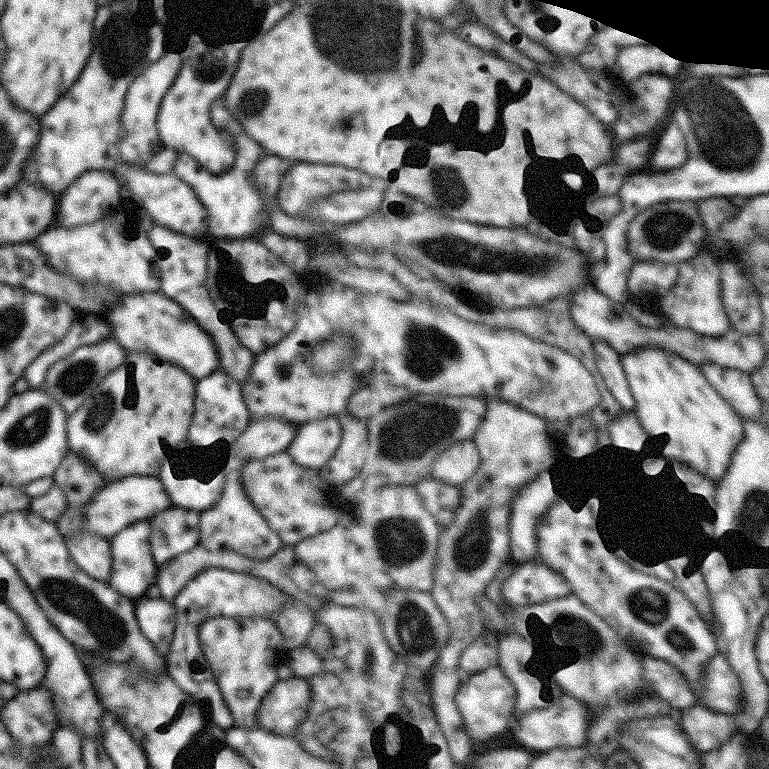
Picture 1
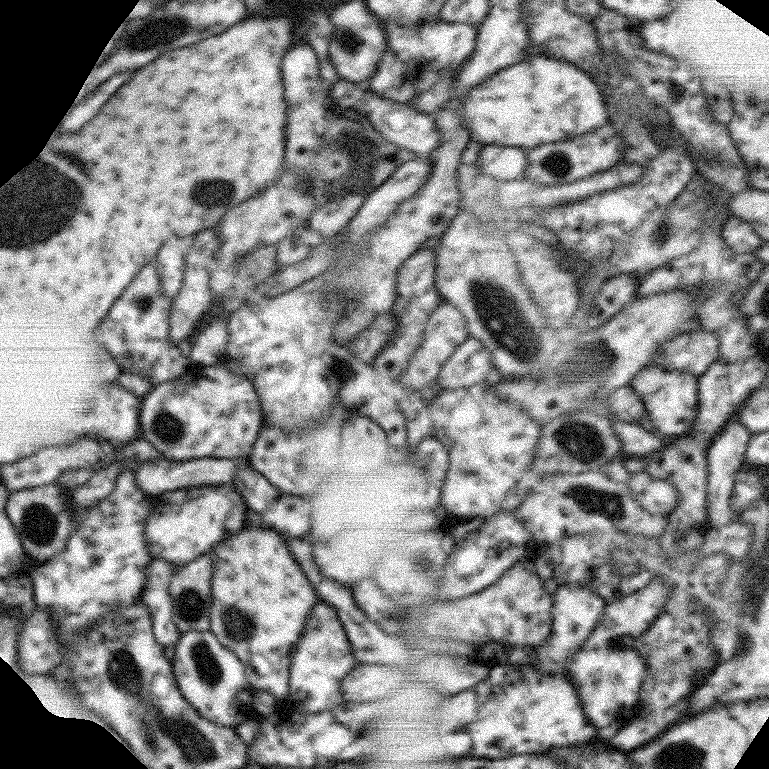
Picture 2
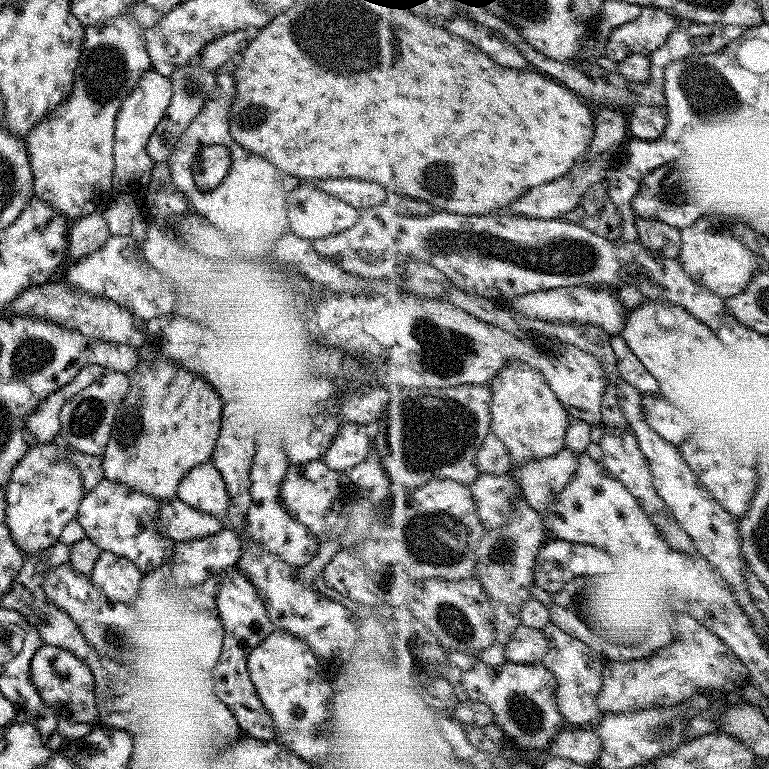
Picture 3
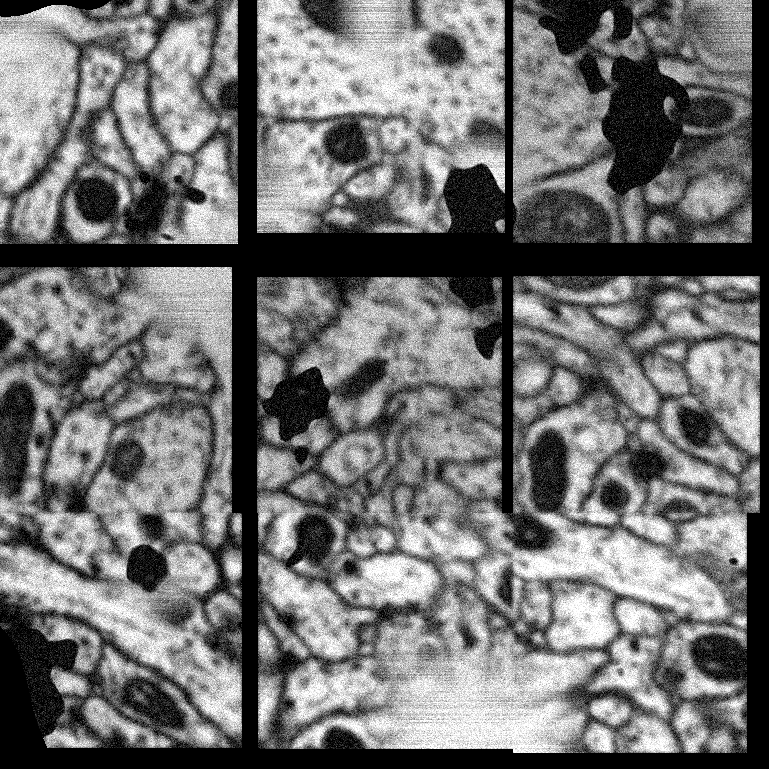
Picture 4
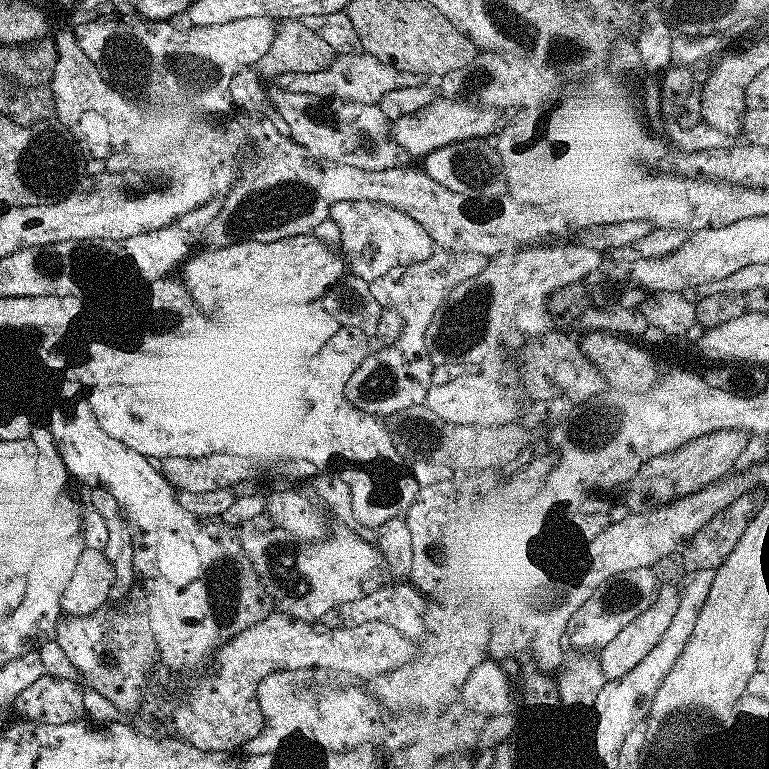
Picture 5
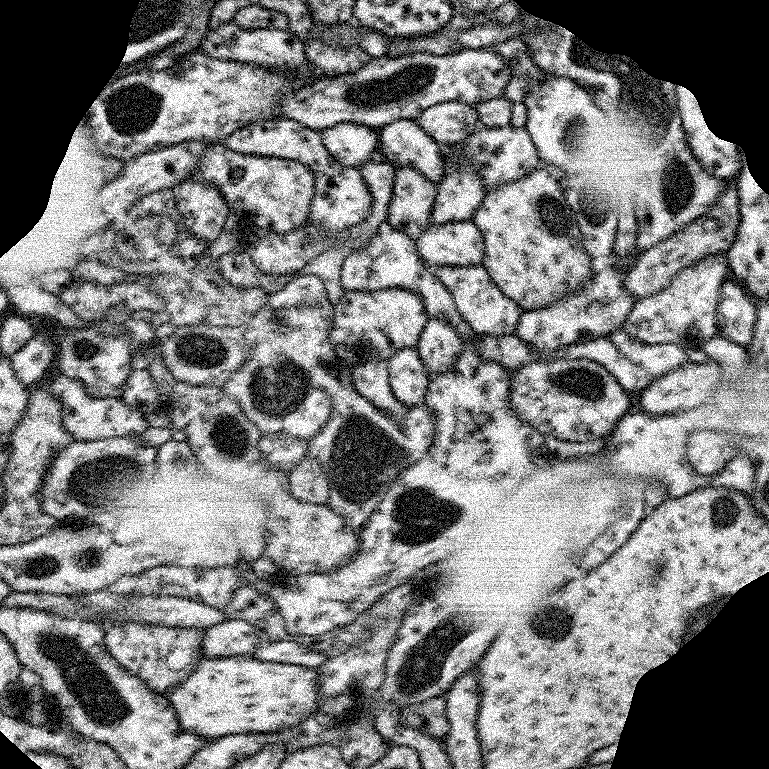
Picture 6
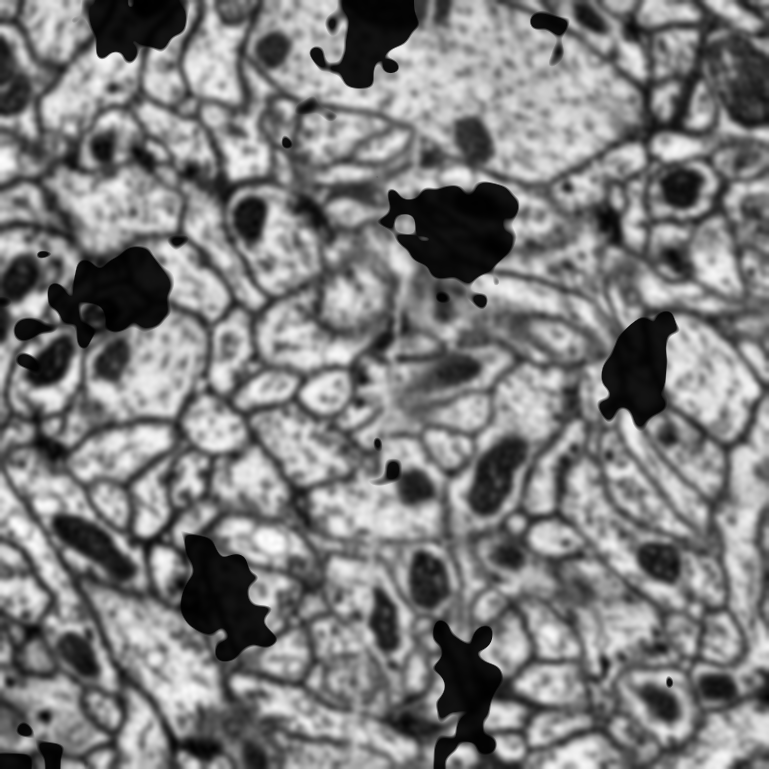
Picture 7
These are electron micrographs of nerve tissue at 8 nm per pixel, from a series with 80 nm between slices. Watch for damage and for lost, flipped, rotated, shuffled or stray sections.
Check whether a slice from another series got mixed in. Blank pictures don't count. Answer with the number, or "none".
5

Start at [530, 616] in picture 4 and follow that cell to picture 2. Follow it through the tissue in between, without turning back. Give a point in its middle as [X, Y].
[627, 405]

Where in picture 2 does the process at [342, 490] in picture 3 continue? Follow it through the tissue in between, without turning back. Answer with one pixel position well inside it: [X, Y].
[416, 484]

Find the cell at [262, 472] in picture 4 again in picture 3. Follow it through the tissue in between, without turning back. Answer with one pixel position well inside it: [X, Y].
[306, 439]

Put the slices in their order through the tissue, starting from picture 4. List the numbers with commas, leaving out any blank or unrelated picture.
4, 2, 7, 1, 6, 3

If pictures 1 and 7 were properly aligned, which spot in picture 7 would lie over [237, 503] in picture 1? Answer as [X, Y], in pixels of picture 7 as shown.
[252, 447]

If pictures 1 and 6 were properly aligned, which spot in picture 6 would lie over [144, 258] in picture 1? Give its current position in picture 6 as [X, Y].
[655, 329]

